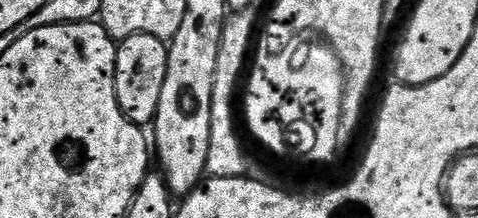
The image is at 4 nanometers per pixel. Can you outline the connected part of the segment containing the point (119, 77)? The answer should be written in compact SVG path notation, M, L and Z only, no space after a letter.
M152 31L136 32L117 45L115 58L115 94L119 110L138 126L152 125L159 110L159 97L163 95L163 82L167 82L169 44L153 36Z

